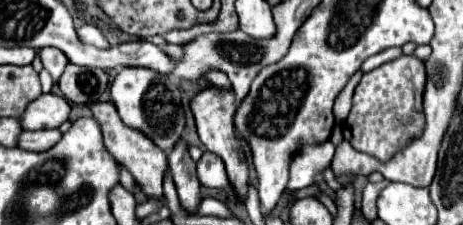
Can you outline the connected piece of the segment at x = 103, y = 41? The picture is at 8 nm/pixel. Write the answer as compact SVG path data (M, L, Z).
M82 25L82 27L78 29L78 37L82 39L82 43L90 43L90 45L100 47L100 49L110 47L108 39L106 39L106 37L102 35L102 31L100 31L98 27L94 27L94 25Z

